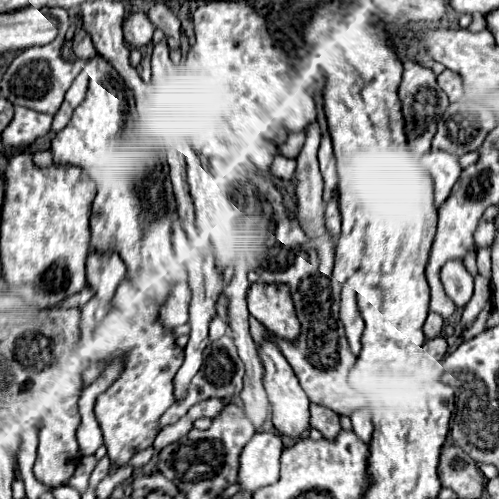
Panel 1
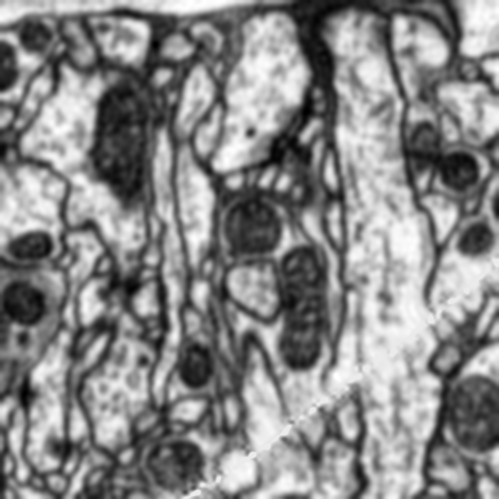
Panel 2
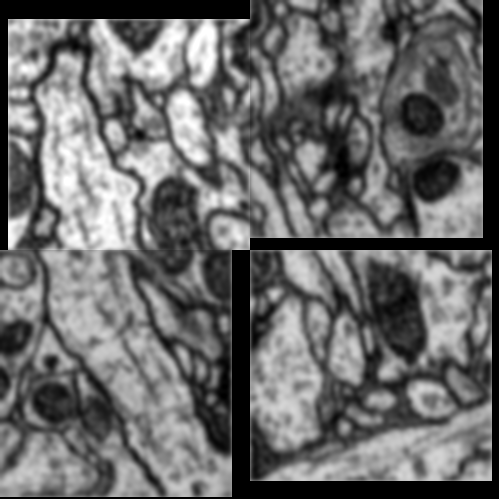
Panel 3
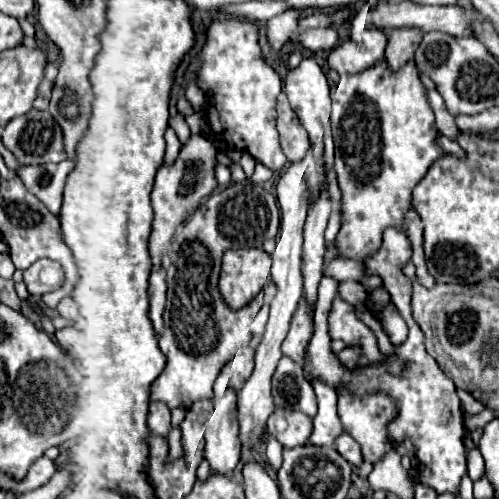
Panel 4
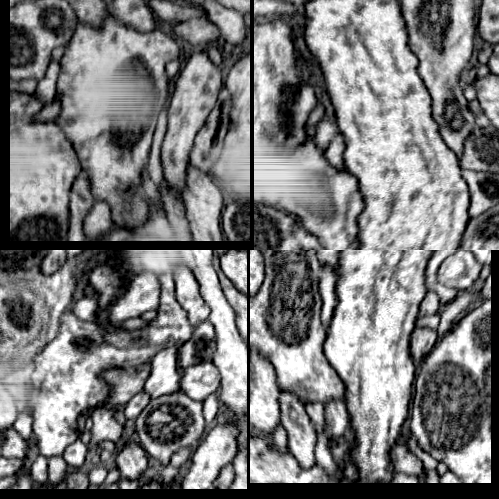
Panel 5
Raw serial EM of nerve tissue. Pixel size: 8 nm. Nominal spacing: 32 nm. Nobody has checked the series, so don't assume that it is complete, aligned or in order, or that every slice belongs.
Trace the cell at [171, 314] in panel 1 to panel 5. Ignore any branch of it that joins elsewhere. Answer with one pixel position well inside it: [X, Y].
[144, 297]

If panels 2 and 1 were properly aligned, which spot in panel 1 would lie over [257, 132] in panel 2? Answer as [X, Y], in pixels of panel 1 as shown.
[232, 121]

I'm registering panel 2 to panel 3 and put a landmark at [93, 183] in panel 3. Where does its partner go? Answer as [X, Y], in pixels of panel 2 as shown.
[388, 380]

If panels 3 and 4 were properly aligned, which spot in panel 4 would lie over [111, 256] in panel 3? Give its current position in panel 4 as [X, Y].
[135, 274]

